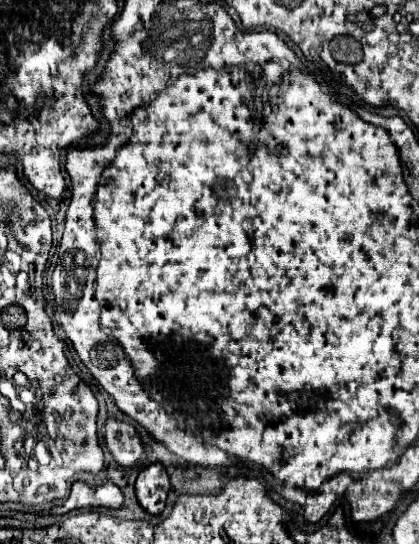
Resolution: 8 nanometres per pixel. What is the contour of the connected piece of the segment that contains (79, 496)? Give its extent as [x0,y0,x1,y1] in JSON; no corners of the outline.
[50,482,124,514]

